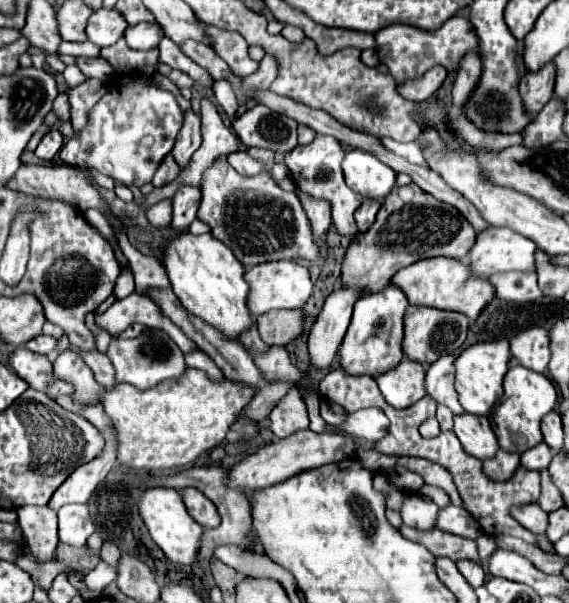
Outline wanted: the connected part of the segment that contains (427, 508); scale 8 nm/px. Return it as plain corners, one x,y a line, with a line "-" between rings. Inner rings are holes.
410,495
410,497
406,497
400,515
404,519
404,525
420,529
420,531
430,531
436,527
438,507
436,507
436,503
426,503
420,497

